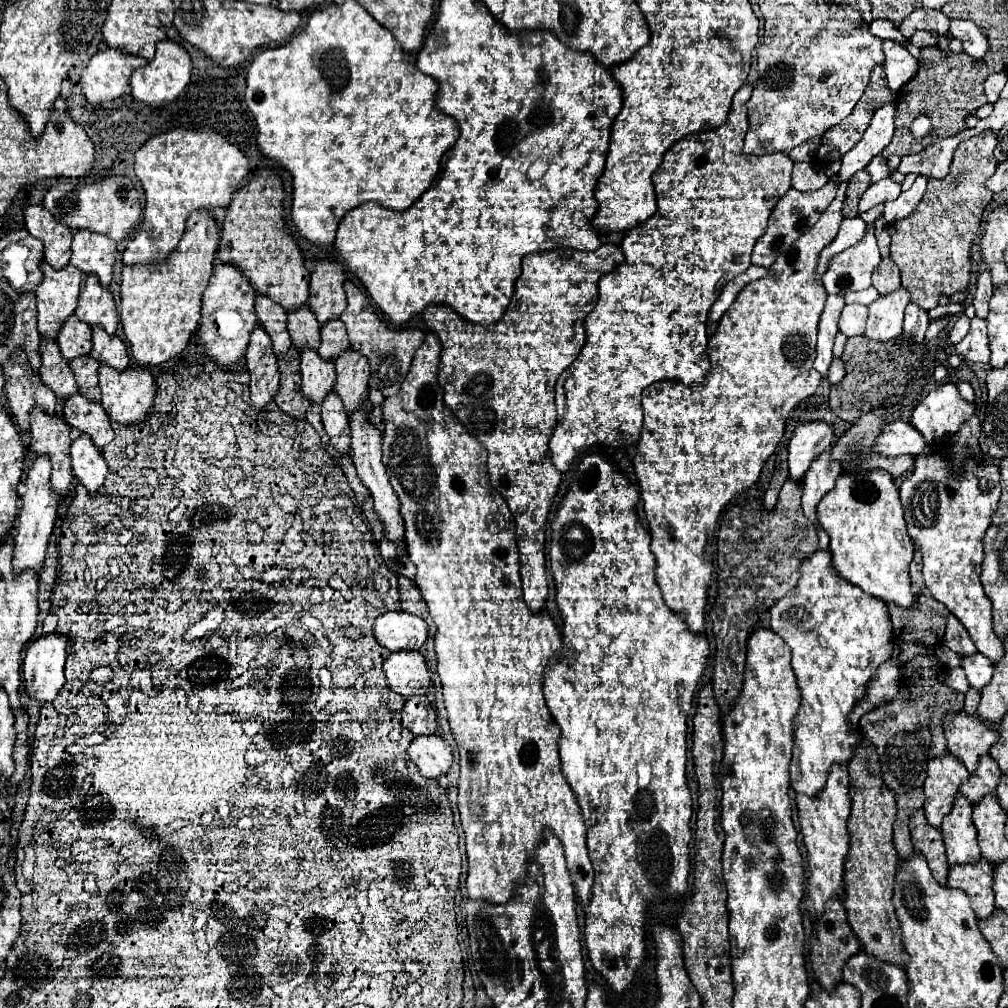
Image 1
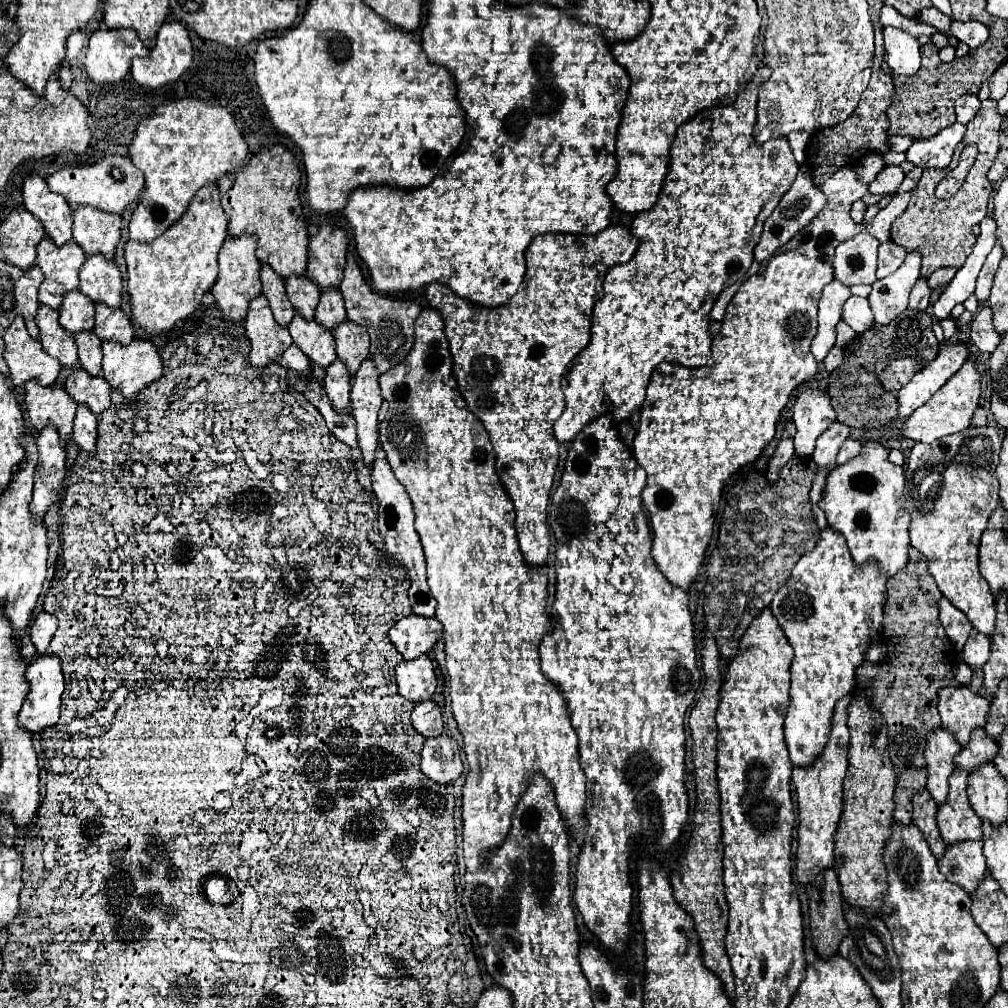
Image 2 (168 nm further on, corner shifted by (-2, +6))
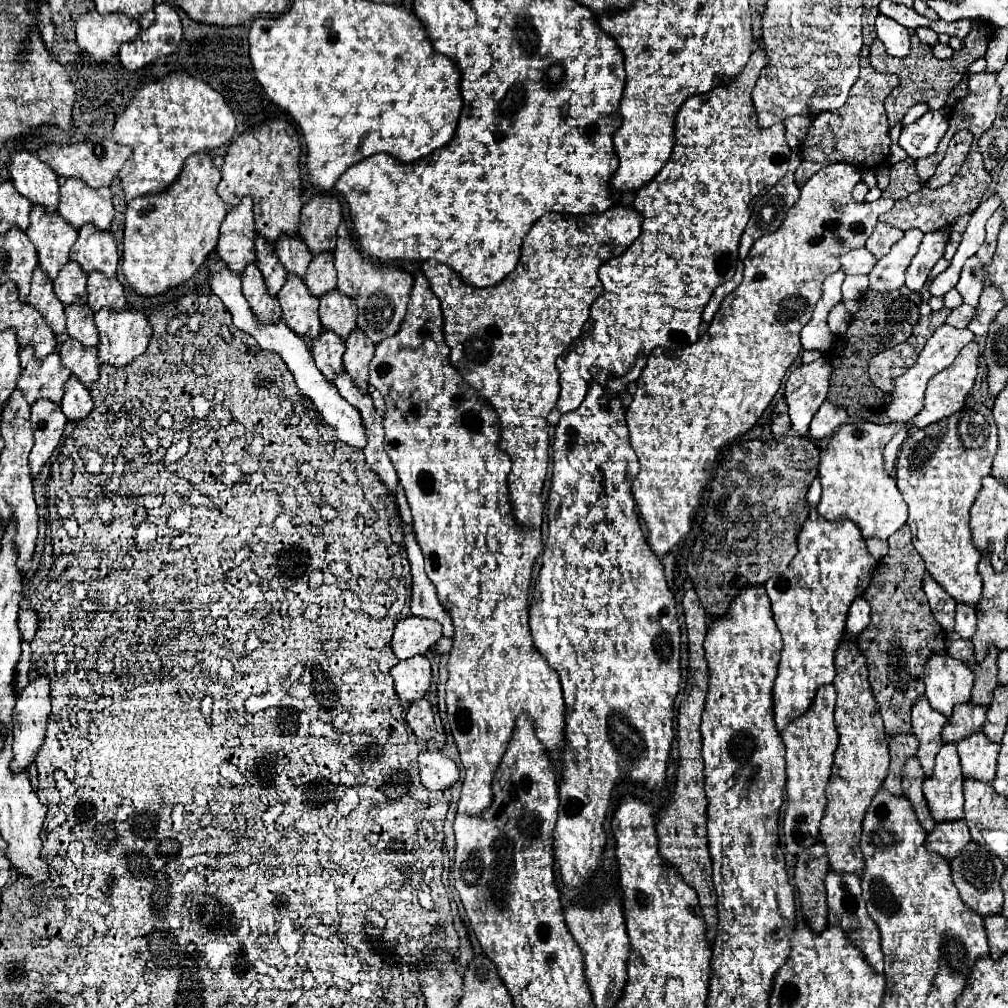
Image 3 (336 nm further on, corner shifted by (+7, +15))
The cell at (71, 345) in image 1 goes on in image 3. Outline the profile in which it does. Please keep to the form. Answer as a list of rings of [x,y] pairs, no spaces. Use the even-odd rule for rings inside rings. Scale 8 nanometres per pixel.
[[[69,261],[53,279],[53,289],[63,305],[87,303],[87,273],[75,261]]]

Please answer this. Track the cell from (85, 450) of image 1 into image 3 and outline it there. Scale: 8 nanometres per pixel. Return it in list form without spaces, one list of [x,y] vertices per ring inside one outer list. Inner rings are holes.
[[[71,375],[67,379],[63,389],[65,389],[65,395],[61,399],[61,407],[63,407],[63,413],[67,415],[67,419],[77,421],[77,419],[87,417],[93,409],[93,399],[89,395],[89,389],[75,375]]]

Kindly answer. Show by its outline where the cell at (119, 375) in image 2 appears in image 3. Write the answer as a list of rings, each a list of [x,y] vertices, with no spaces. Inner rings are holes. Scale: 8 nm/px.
[[[125,307],[125,309],[115,311],[115,313],[113,313],[113,309],[101,309],[95,313],[95,323],[99,329],[99,345],[97,345],[99,361],[109,363],[113,367],[125,367],[135,357],[143,355],[147,345],[149,345],[151,331],[153,331],[145,313],[141,309],[135,309],[135,307]]]

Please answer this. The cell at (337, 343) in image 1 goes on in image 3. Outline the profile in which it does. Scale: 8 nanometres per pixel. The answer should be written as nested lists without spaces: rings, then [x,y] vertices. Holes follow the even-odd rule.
[[[319,253],[311,259],[305,285],[315,297],[321,297],[323,293],[335,289],[337,285],[337,271],[333,267],[333,253]]]

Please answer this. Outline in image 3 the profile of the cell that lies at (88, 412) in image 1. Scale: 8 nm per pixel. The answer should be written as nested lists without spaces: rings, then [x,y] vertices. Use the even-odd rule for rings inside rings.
[[[67,337],[59,349],[61,361],[73,375],[81,379],[87,387],[91,387],[99,379],[99,361],[97,361],[97,347],[83,347],[77,339]]]

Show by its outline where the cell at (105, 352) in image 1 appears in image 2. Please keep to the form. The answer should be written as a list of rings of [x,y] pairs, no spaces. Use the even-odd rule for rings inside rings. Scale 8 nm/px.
[[[98,304],[96,306],[96,326],[94,334],[102,342],[120,342],[122,346],[128,346],[134,340],[134,328],[130,324],[130,318],[122,310],[110,310],[108,306]]]

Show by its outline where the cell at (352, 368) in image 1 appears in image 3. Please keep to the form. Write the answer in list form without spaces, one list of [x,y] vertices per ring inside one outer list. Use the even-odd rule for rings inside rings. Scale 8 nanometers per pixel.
[[[337,289],[321,295],[319,301],[321,301],[319,307],[321,325],[325,329],[335,331],[339,337],[347,339],[347,335],[357,325],[357,303],[351,297],[339,293]]]

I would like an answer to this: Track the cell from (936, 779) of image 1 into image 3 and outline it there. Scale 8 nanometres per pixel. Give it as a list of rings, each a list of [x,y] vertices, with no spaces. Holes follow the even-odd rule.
[[[919,697],[917,701],[913,701],[913,707],[911,707],[911,715],[913,715],[913,733],[917,735],[919,739],[919,749],[917,749],[917,759],[921,761],[921,767],[925,771],[925,775],[929,777],[933,773],[933,763],[935,763],[935,757],[943,745],[943,739],[941,739],[941,729],[945,725],[945,717],[941,713],[937,713],[927,697]]]

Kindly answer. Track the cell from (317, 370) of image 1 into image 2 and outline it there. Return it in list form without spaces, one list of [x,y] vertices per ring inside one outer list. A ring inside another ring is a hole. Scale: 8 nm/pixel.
[[[296,314],[288,326],[288,332],[294,344],[308,356],[308,360],[320,368],[326,370],[326,366],[336,360],[336,344],[332,332],[322,330],[314,320],[306,322],[300,314]]]

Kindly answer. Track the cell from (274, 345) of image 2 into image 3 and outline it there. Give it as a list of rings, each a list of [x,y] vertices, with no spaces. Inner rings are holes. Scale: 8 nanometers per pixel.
[[[249,263],[245,267],[245,271],[241,273],[241,281],[243,281],[243,295],[249,301],[253,313],[257,315],[259,321],[273,323],[273,321],[283,319],[279,299],[269,295],[265,281],[263,281],[263,275],[255,263]]]

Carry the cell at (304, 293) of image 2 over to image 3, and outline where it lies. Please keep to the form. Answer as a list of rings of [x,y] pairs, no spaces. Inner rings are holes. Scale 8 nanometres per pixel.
[[[283,235],[275,243],[275,251],[283,263],[283,267],[299,277],[305,277],[307,265],[313,259],[307,245],[301,241],[299,235]]]

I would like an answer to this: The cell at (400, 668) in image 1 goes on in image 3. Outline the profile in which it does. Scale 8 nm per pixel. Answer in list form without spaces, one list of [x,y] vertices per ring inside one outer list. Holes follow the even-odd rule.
[[[423,655],[395,665],[391,669],[391,677],[395,681],[395,691],[399,699],[407,703],[423,699],[431,689],[431,665]]]

